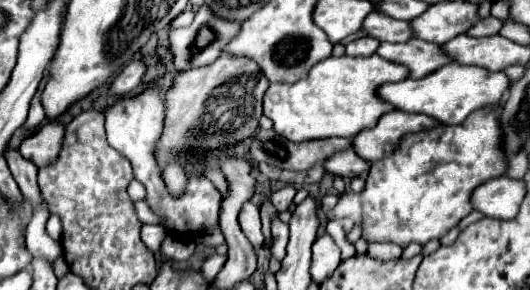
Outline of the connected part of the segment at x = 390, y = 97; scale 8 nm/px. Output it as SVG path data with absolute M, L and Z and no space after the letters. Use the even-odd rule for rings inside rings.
M450 62L418 80L406 78L402 82L382 84L378 88L378 98L404 112L420 112L442 124L460 124L472 110L498 104L508 84L510 80L504 72L488 72L480 66L458 66L456 62Z

